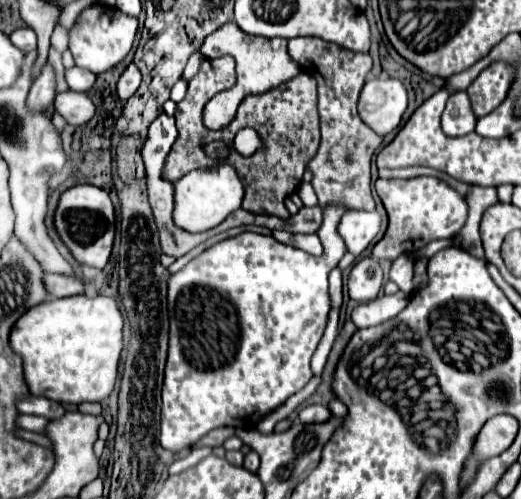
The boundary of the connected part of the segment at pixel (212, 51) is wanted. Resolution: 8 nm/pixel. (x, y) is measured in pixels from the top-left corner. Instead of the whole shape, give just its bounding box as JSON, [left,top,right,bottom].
[200,23,302,129]

